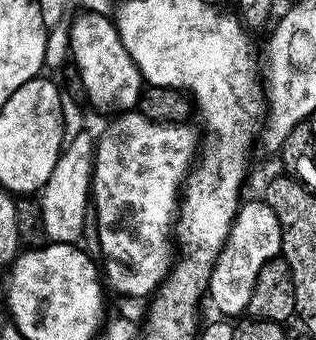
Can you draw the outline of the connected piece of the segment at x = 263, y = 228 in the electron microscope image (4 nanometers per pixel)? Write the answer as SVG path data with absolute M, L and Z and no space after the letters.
M263 199L257 201L246 200L237 210L237 217L233 221L233 230L225 240L225 245L217 257L217 264L213 267L213 274L209 280L207 290L208 300L213 300L213 305L218 309L220 316L225 319L240 318L248 310L251 301L251 291L255 291L255 279L259 279L259 271L263 271L263 263L281 256L281 228L275 211Z

